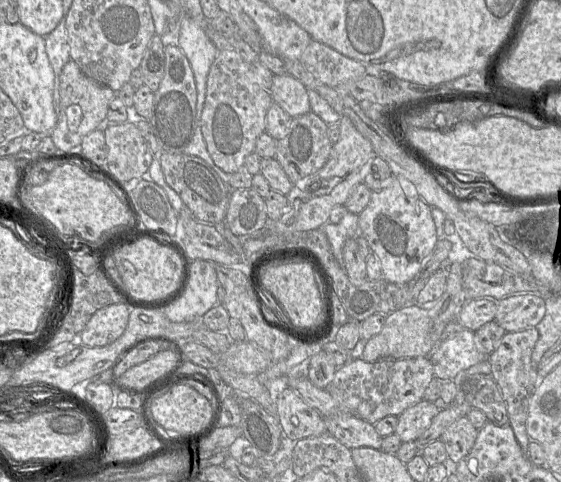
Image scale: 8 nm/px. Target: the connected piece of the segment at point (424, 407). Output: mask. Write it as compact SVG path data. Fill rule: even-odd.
M421 400L398 416L395 434L402 443L416 441L430 427L439 410L434 402Z

